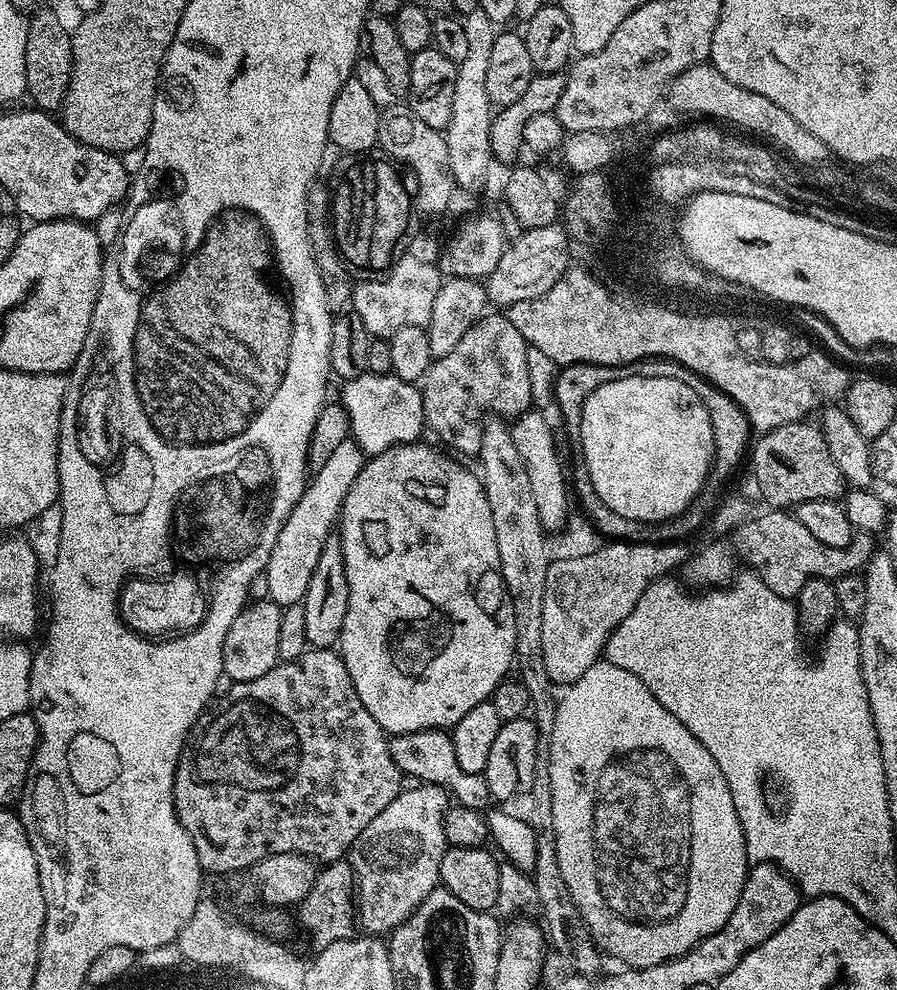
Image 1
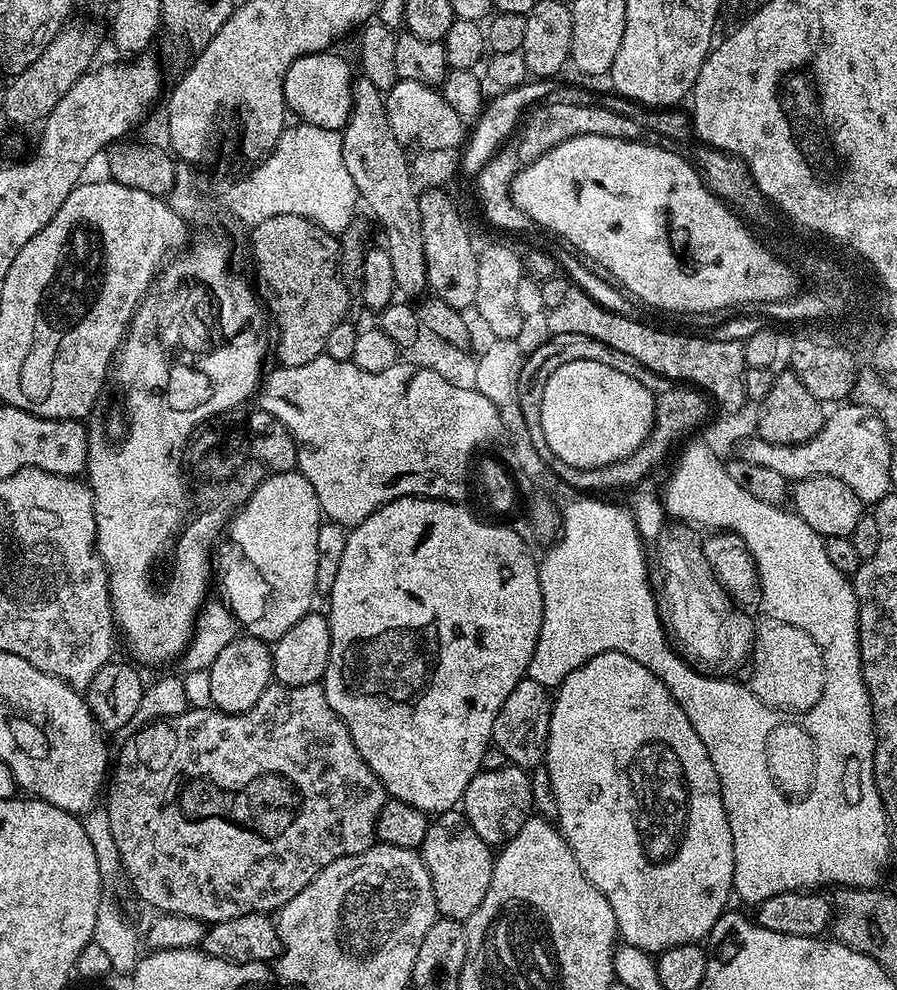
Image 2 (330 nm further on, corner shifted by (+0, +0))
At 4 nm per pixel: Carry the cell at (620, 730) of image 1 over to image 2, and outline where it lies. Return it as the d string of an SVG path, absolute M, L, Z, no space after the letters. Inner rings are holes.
M603 652L573 670L561 682L552 701L546 767L556 799L555 819L558 821L558 831L568 841L570 850L578 866L582 866L588 881L604 895L606 902L610 902L610 910L614 910L616 926L623 943L638 946L649 954L659 954L670 946L703 941L718 918L724 915L729 907L728 895L731 897L734 892L734 838L730 834L730 822L726 818L714 762L710 762L710 754L702 738L698 738L694 726L690 726L690 718L686 718L682 706L673 698L670 690L666 690L664 683L650 670L646 670L642 662L634 662L634 658L624 652Z

